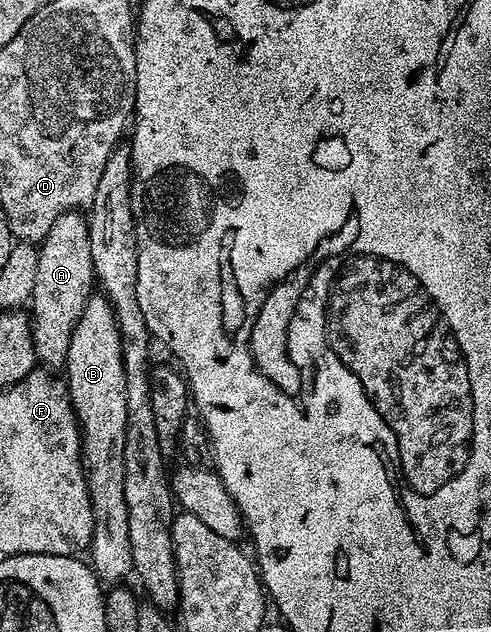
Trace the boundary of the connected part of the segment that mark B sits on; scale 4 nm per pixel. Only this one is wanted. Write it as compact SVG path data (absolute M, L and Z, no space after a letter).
M92 293L91 299L77 320L73 340L65 363L65 381L71 397L71 406L79 420L83 440L83 468L87 475L87 487L91 493L91 507L95 517L95 531L89 547L89 565L104 583L119 582L132 573L131 545L129 544L129 516L125 504L125 428L126 428L126 372L122 358L122 334L118 328L114 308L102 293Z

